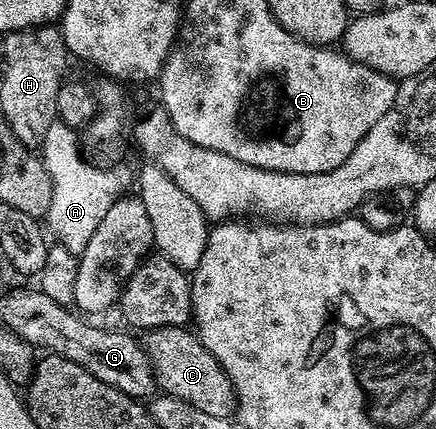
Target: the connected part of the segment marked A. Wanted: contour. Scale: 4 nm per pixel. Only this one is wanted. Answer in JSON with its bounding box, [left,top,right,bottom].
[41,119,133,257]

